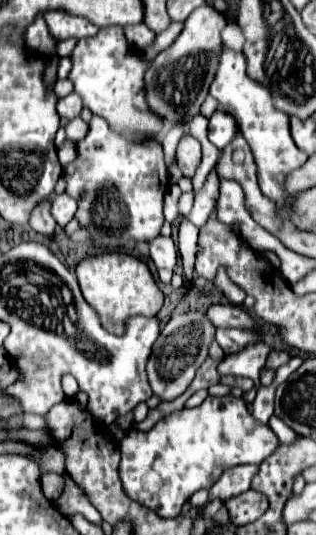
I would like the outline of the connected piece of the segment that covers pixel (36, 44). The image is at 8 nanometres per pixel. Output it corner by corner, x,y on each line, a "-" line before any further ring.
38,16
34,20
34,24
28,28
26,44
28,44
30,50
34,50
38,54
54,54
56,42
54,42
54,38
50,38
50,32
48,32
46,22
42,20
42,16

